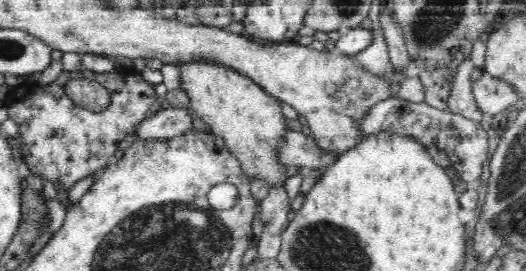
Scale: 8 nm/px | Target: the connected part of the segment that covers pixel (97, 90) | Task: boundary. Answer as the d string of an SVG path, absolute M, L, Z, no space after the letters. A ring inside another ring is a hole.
M83 76L70 79L65 84L68 98L81 107L98 112L111 103L111 95L98 81L90 81Z

